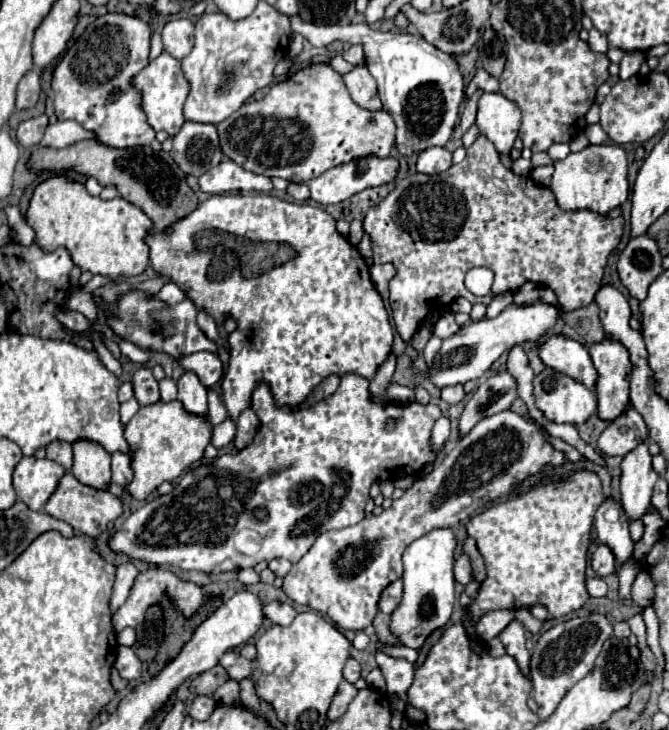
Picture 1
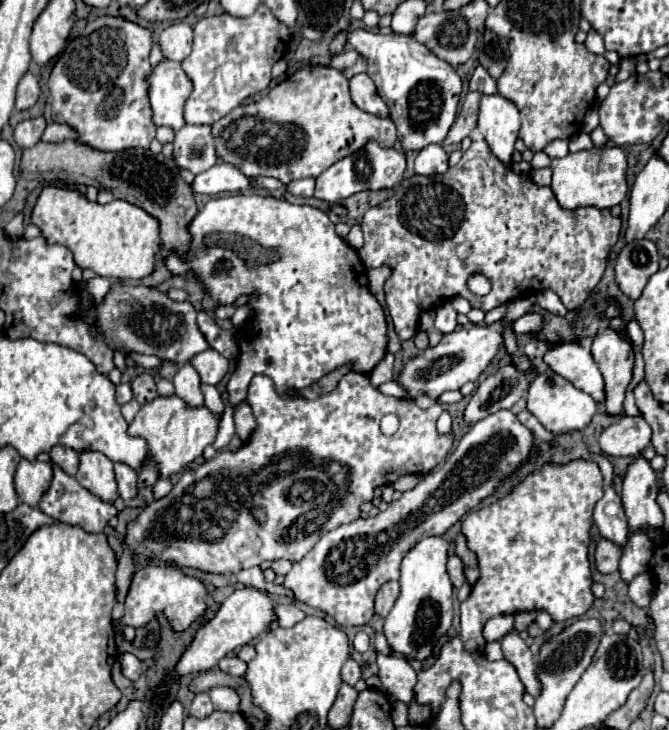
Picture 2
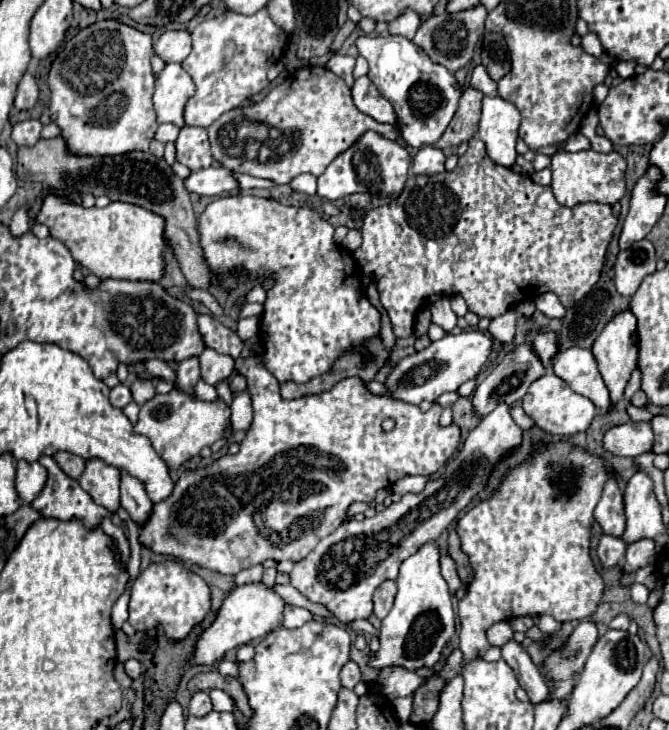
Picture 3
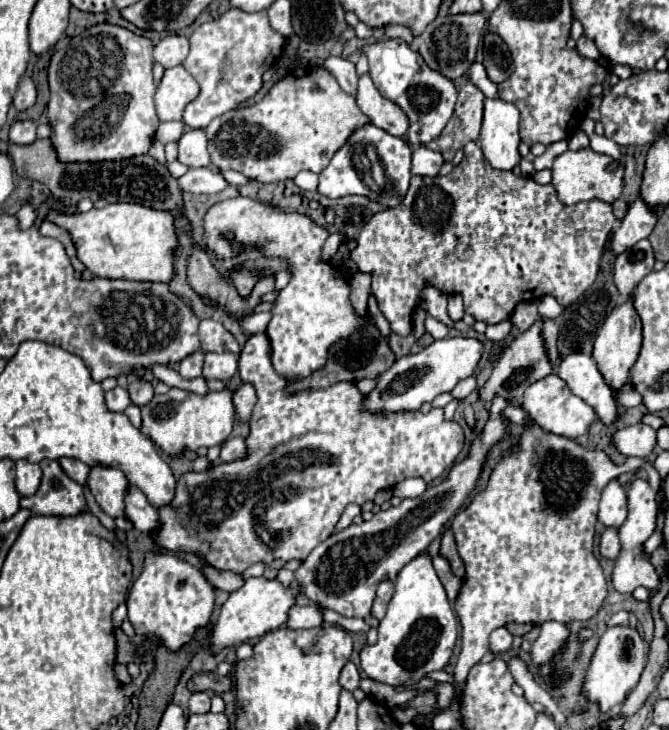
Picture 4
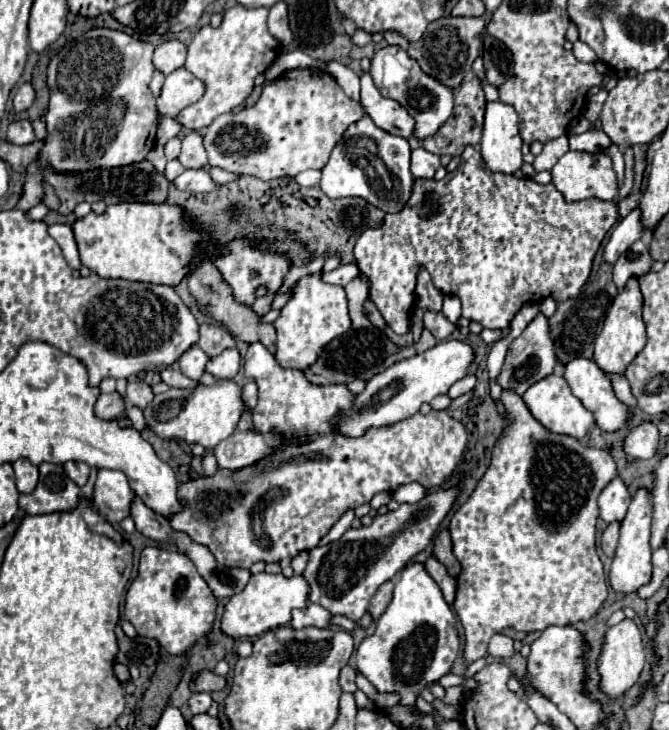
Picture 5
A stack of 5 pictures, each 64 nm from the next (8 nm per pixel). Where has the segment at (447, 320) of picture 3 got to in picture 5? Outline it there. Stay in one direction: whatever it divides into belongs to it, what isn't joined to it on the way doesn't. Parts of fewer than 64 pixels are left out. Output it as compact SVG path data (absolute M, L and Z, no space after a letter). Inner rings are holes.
M420 270L418 274L418 286L416 286L416 304L430 312L442 312L444 294L434 288L430 274L426 270Z

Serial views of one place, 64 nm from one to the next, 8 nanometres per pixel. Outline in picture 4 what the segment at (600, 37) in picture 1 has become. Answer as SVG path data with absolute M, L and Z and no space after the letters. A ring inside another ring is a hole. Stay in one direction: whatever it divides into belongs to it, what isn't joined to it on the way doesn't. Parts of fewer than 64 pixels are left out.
M582 36L578 42L576 42L576 50L586 56L586 58L592 58L592 60L598 60L600 58L600 52L596 48L596 42L594 40L588 40L588 36Z

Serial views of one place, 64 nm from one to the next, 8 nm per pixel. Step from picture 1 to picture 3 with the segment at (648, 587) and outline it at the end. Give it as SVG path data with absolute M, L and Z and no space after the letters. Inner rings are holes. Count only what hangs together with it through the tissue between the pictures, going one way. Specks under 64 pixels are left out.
M632 584L630 586L630 596L636 604L646 604L648 596L650 596L650 590L644 588L644 584Z

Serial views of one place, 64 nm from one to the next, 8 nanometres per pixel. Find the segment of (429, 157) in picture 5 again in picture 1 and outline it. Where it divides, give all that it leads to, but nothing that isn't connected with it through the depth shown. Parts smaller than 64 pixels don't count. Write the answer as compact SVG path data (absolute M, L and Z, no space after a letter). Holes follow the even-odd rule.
M428 148L420 152L416 168L422 174L440 174L452 166L452 152L448 148Z

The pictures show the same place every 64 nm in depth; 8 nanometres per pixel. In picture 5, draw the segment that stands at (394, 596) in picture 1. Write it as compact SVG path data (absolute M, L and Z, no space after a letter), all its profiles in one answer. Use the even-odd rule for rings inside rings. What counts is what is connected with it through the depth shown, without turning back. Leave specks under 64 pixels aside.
M388 580L388 582L384 582L384 584L378 588L378 592L374 594L374 598L372 598L372 602L370 602L370 610L368 610L374 620L378 620L378 618L384 614L386 606L388 606L390 600L392 600L392 590L394 590L394 582Z

